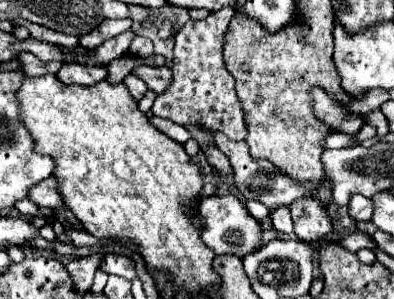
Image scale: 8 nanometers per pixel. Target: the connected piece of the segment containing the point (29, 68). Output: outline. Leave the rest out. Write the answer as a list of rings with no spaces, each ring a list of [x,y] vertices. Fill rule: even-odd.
[[[19,53],[17,55],[17,59],[21,61],[21,67],[19,67],[19,71],[21,73],[25,73],[25,75],[29,75],[29,77],[35,77],[35,75],[45,75],[45,73],[57,73],[59,69],[61,69],[61,61],[41,61],[41,59],[37,59],[35,55],[31,55],[31,53]]]

